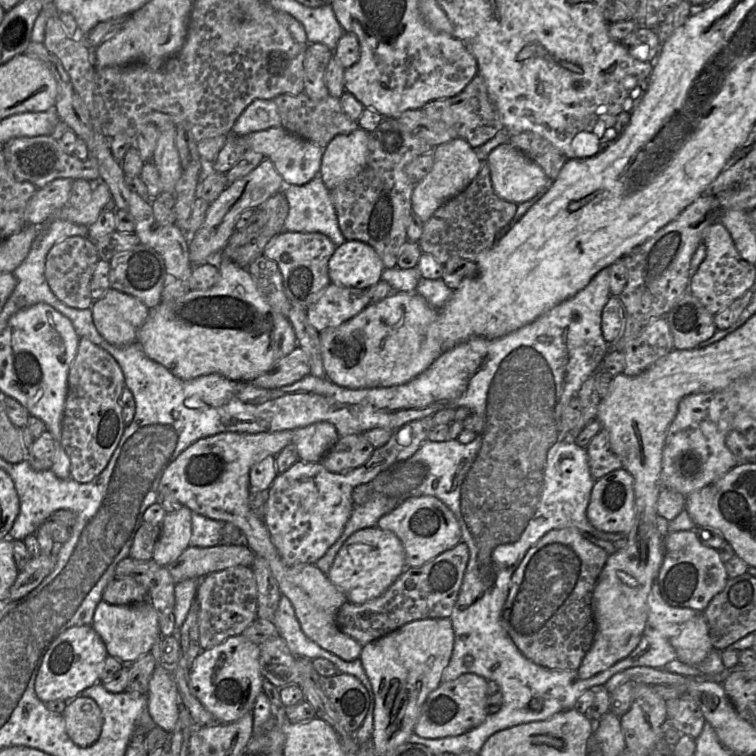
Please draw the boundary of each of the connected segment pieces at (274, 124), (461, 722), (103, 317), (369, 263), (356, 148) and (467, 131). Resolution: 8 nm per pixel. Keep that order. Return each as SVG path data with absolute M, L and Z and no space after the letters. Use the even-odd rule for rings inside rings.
M256 99L239 116L232 133L239 137L281 127L281 118L273 100Z
M466 673L457 679L441 682L426 698L414 727L414 734L429 739L457 736L479 726L487 717L487 680Z
M112 288L90 308L95 327L115 346L134 343L149 316L149 309L138 298Z
M349 240L339 246L328 264L332 284L367 290L381 280L385 267L369 245Z
M356 129L333 138L323 151L319 177L329 191L356 177L369 155L368 132Z
M477 74L458 95L431 101L422 109L430 119L442 121L454 129L458 137L466 140L474 149L485 144L499 131L505 130L501 116L488 94L486 82L480 74Z

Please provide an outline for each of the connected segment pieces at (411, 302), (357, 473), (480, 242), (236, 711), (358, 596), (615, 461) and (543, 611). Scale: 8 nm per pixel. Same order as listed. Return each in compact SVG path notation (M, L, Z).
M392 292L336 328L320 332L326 379L350 389L391 387L410 382L443 353L427 333L438 310L416 292Z
M432 416L414 420L394 430L386 444L376 448L365 464L351 471L333 473L328 471L321 462L298 460L288 470L278 474L266 491L264 522L283 562L287 566L315 564L342 535L355 506L352 500L353 489L360 484L370 483L378 474L394 463L411 457L427 440L428 434L433 428L431 419Z
M487 159L481 160L481 169L471 183L442 204L423 224L423 232L418 242L421 251L432 255L442 265L451 258L476 261L481 252L497 242L497 232L512 221L517 205L495 194Z
M240 634L200 652L190 672L190 691L218 723L230 723L253 711L263 680L260 647Z
M369 527L346 539L327 577L345 595L347 601L363 604L382 595L406 568L405 549L398 536L379 527Z
M601 429L585 448L588 456L590 474L594 480L622 468L620 459L611 449L608 432Z
M576 528L547 532L525 554L511 577L510 589L500 614L500 624L528 660L551 670L577 670L595 635L592 593L608 559L608 553L583 537Z

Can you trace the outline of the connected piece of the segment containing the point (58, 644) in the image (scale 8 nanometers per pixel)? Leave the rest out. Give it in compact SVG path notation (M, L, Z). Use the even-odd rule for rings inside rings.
M92 625L74 626L61 633L44 654L35 680L35 693L44 703L72 700L95 685L108 656L106 646Z

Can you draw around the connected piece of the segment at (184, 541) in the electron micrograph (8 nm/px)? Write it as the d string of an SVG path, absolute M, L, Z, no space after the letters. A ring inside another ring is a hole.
M183 505L180 510L167 513L160 527L152 559L161 567L167 567L190 546L192 511Z

